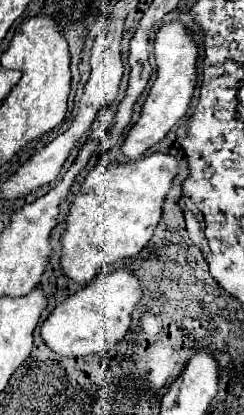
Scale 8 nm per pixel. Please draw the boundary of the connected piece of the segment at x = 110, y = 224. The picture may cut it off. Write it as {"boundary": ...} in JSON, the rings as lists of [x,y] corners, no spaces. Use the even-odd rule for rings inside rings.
{"boundary":[[[162,152],[126,164],[105,167],[98,162],[85,177],[66,218],[60,258],[64,274],[76,282],[92,282],[98,268],[136,256],[160,222],[162,202],[176,176],[178,160]]]}

